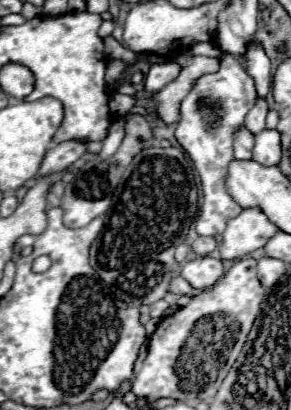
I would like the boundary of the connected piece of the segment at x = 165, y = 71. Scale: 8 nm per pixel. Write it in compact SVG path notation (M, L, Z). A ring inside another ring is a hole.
M163 62L163 64L153 64L143 80L143 86L147 92L159 92L165 84L169 84L173 78L177 78L179 66L173 62Z

